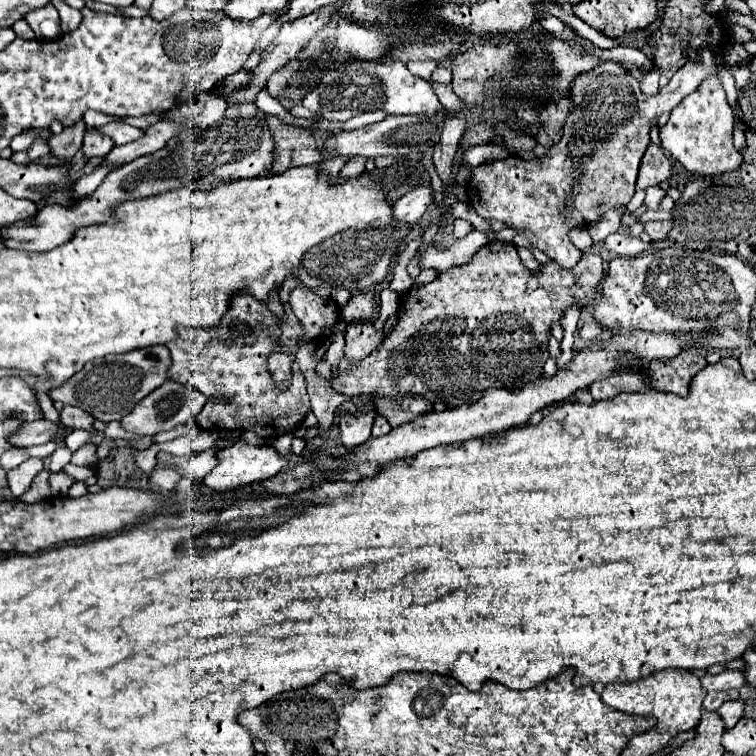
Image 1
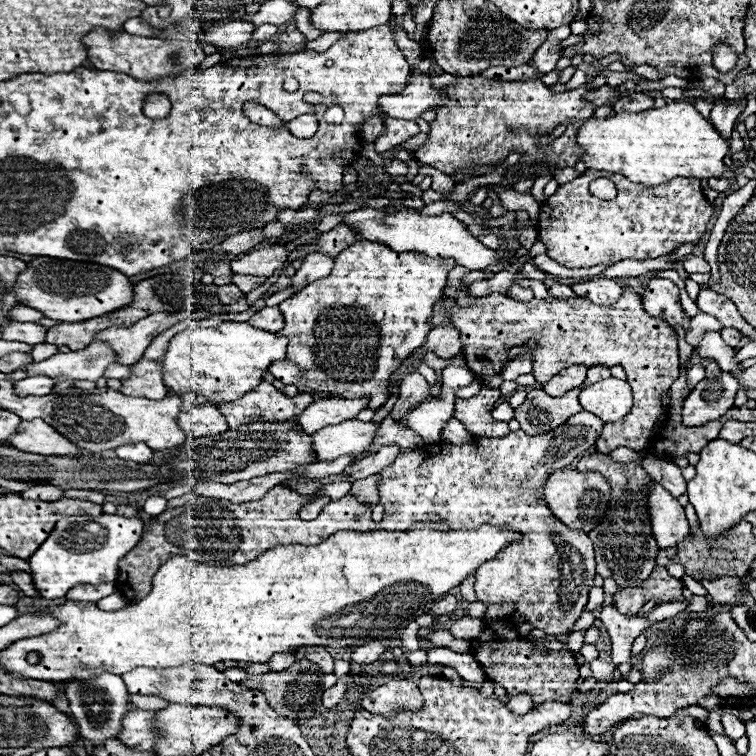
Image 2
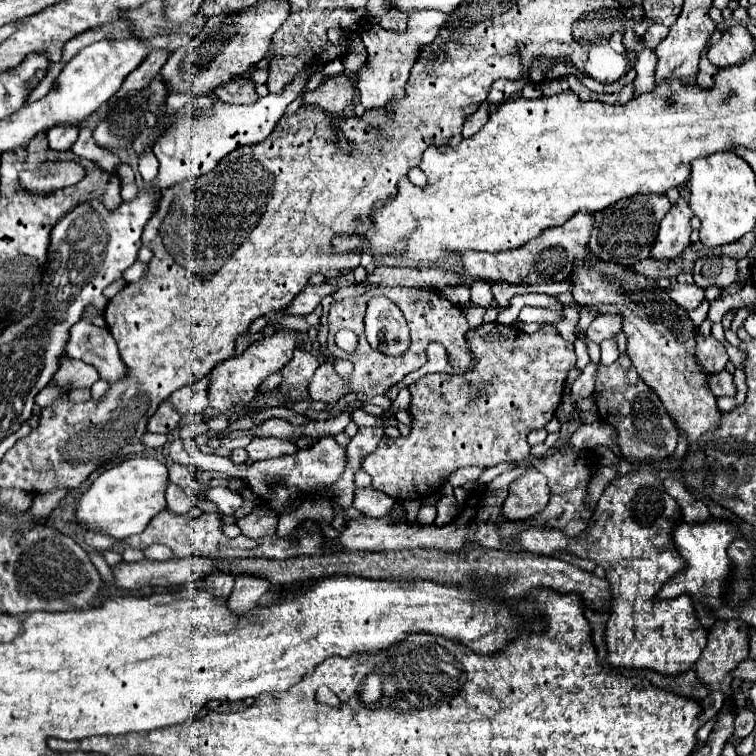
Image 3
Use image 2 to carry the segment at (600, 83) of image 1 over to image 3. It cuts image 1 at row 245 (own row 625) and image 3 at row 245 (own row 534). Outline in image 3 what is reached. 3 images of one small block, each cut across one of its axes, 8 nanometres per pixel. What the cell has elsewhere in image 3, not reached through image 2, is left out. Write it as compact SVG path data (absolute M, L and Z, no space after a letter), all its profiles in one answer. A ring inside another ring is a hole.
M580 212L572 216L562 226L544 230L542 236L526 242L520 248L508 252L466 252L462 256L464 270L470 278L482 278L488 282L508 282L508 284L550 284L562 282L570 276L572 262L586 258L586 248L590 242L590 232L594 226L594 214Z

